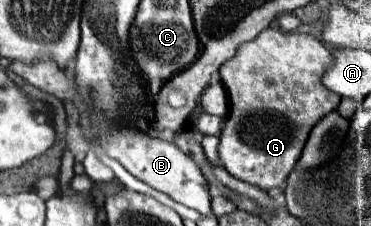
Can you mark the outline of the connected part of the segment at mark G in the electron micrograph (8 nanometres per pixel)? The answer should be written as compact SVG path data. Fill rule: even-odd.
M271 27L241 45L237 55L221 65L221 81L229 93L230 109L217 155L233 177L265 191L285 183L309 131L323 115L335 111L341 101L321 83L325 67L329 67L329 49L323 41L307 33L287 33Z

